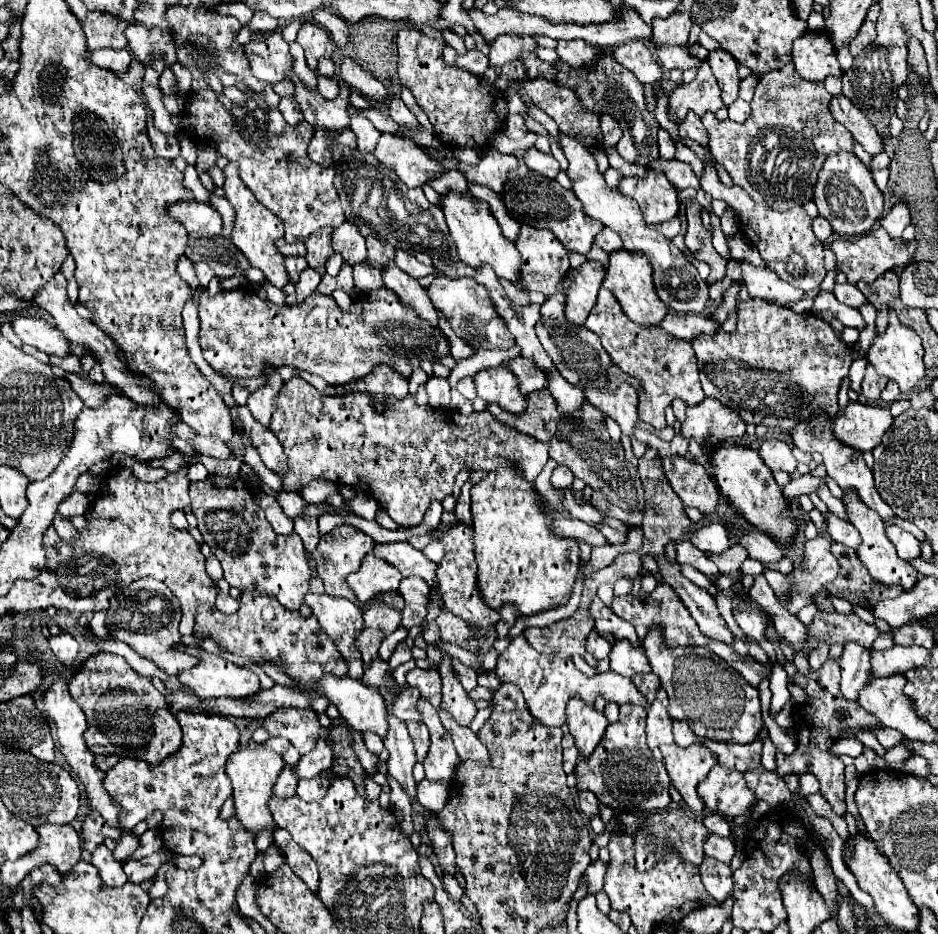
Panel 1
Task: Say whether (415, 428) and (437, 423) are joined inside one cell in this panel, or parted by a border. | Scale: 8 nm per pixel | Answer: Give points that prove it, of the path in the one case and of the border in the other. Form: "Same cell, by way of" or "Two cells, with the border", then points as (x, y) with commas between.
Same cell, by way of (426, 428)

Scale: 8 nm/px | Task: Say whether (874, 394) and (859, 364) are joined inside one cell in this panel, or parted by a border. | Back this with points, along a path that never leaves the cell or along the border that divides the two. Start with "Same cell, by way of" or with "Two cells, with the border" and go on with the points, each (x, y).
Two cells, with the border (860, 395), (861, 383), (862, 380), (865, 378), (866, 368), (868, 367), (869, 363)

